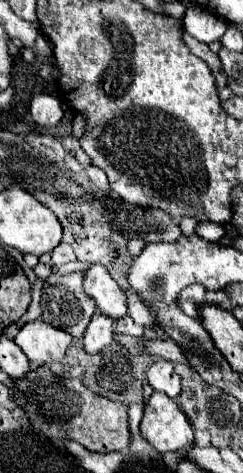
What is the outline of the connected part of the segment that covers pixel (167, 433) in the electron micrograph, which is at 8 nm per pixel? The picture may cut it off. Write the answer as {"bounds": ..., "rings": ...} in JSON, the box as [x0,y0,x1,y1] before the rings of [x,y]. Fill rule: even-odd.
{"bounds":[141,392,193,452],"rings":[[[153,392],[145,402],[141,436],[159,452],[193,448],[193,428],[175,400],[163,392]]]}

